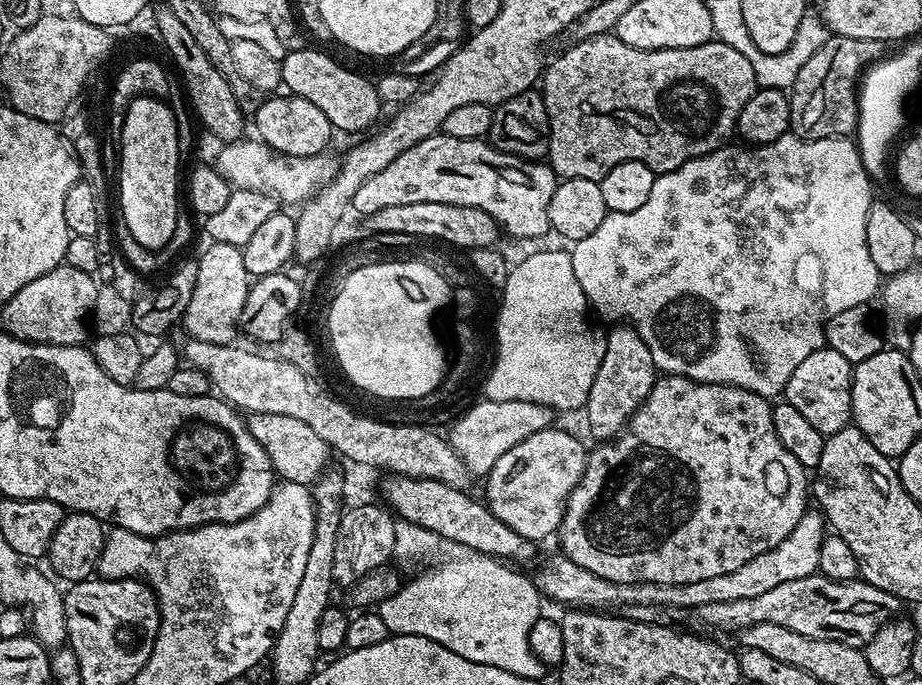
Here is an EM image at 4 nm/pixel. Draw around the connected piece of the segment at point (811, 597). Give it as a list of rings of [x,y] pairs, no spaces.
[[[815,574],[781,582],[766,594],[749,600],[702,605],[691,609],[690,616],[700,624],[713,624],[716,628],[724,628],[727,624],[733,624],[737,630],[743,630],[750,624],[786,626],[786,630],[794,630],[794,634],[802,634],[811,640],[833,640],[851,648],[863,649],[876,629],[889,623],[896,603],[898,600],[893,593],[878,589],[861,578],[831,580]]]

